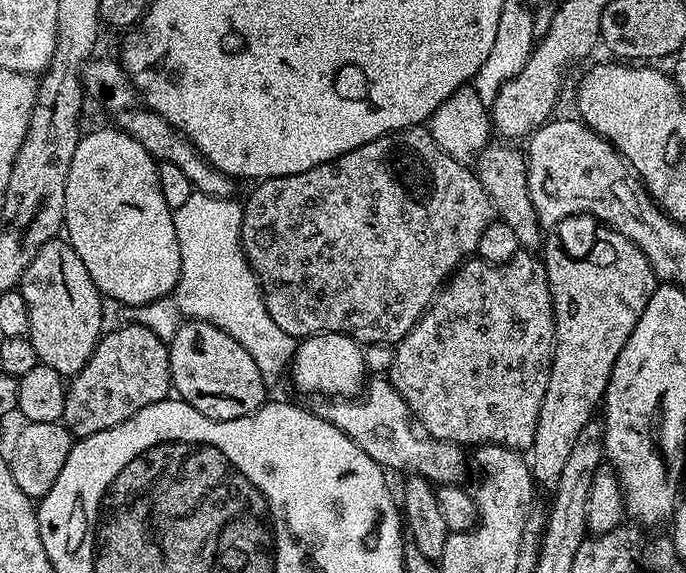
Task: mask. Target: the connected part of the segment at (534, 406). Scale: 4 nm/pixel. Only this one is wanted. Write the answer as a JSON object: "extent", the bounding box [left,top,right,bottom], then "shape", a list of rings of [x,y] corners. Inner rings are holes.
{"extent":[386,250,556,450],"shape":[[[521,250],[516,253],[514,258],[510,258],[510,262],[505,264],[487,264],[486,261],[479,258],[469,258],[452,273],[450,279],[445,283],[444,287],[440,289],[436,294],[435,300],[432,301],[432,305],[427,308],[422,314],[422,318],[415,324],[415,326],[409,330],[406,334],[406,338],[402,338],[399,344],[395,345],[394,351],[396,352],[392,356],[392,369],[386,372],[387,379],[392,381],[394,390],[398,390],[398,394],[402,394],[402,398],[406,402],[408,411],[412,413],[417,425],[428,435],[433,436],[436,440],[447,440],[453,444],[459,444],[461,446],[479,446],[481,444],[502,444],[505,448],[514,448],[517,450],[531,449],[534,442],[534,430],[538,426],[538,414],[542,410],[542,398],[546,398],[546,386],[550,382],[550,370],[552,369],[552,354],[556,350],[556,319],[554,318],[554,310],[552,309],[552,299],[550,298],[550,286],[548,285],[548,279],[546,278],[546,266],[543,259],[539,255],[533,254],[528,250]]]}

